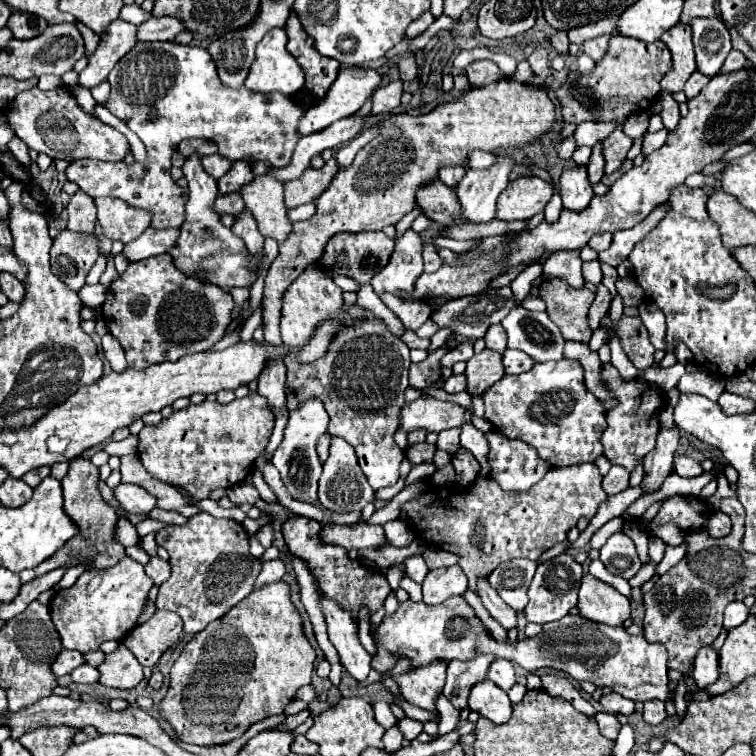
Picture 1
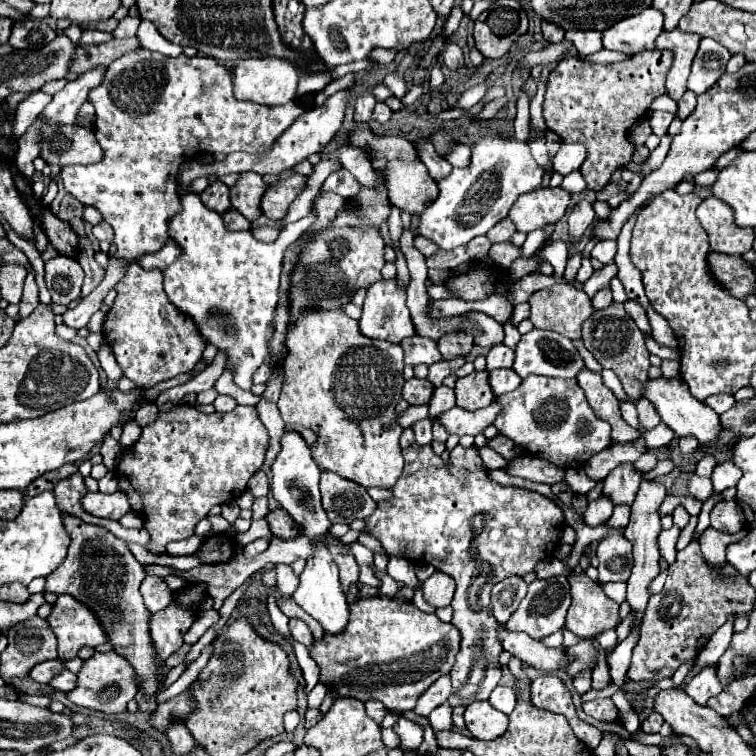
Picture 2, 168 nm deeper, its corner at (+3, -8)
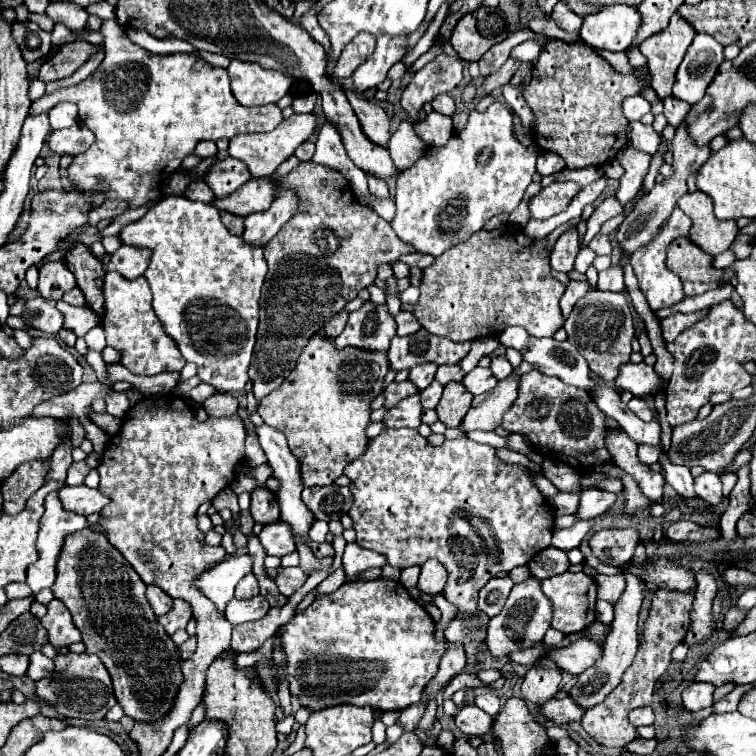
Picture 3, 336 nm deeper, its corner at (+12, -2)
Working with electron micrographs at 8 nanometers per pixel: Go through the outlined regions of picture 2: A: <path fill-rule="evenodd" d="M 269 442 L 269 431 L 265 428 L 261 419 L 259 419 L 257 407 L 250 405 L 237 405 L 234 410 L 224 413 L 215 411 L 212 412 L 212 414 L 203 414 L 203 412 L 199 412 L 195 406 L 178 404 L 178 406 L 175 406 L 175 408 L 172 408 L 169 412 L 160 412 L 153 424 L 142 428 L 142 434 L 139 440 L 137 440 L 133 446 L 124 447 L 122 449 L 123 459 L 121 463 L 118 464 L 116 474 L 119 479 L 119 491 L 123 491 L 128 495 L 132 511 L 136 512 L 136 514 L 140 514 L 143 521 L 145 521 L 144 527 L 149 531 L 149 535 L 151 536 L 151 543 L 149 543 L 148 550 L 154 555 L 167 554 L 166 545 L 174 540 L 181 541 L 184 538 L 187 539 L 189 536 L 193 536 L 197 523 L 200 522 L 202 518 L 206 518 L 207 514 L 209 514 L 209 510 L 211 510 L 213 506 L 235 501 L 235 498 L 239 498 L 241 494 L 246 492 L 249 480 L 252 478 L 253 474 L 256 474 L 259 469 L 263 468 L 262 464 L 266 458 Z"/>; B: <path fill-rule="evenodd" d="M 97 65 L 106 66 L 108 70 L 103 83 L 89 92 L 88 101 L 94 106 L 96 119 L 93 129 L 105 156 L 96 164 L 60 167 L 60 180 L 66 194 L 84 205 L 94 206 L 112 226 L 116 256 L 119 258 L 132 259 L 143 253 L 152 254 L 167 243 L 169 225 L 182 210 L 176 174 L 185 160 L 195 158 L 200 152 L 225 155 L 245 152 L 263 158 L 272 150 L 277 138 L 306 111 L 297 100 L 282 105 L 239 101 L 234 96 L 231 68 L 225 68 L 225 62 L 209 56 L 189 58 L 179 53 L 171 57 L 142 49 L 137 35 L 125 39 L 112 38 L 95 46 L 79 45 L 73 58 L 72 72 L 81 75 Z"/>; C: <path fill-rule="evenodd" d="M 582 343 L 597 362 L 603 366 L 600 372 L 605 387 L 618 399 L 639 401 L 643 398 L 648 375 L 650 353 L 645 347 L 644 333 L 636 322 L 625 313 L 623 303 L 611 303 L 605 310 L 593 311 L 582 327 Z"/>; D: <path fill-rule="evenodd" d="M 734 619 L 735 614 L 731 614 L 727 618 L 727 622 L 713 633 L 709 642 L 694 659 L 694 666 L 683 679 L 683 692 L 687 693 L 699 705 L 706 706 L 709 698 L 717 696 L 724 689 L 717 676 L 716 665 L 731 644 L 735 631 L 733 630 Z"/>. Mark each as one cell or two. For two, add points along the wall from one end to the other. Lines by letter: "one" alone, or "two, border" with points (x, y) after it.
A: one
B: two, border (141, 49), (137, 48), (120, 55), (107, 66)
C: two, border (603, 369), (609, 368), (617, 376), (622, 389), (631, 399)
D: two, border (715, 667), (706, 665), (683, 686)

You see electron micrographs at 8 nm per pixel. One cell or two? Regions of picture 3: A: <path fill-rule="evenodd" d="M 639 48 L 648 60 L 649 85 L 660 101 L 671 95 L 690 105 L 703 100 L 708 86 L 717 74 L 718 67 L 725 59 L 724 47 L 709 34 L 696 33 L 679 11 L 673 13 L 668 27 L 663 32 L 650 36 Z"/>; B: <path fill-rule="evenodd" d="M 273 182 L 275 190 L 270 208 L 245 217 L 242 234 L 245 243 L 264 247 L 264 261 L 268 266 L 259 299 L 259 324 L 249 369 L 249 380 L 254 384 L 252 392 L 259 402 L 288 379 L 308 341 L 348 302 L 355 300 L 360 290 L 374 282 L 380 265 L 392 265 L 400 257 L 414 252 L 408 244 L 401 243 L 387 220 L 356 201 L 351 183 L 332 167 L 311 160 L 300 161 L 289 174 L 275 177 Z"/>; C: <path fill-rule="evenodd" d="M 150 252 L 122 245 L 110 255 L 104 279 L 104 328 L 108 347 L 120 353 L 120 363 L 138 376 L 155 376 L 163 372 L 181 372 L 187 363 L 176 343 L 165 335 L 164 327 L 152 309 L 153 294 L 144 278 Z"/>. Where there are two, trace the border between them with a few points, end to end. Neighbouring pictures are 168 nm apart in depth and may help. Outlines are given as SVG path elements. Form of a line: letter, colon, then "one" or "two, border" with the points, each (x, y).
A: two, border (697, 33), (676, 68), (671, 85), (671, 94)
B: two, border (273, 199), (283, 189), (290, 190), (296, 196), (296, 208), (264, 247)
C: two, border (107, 271), (115, 270), (125, 279), (133, 279), (142, 275)

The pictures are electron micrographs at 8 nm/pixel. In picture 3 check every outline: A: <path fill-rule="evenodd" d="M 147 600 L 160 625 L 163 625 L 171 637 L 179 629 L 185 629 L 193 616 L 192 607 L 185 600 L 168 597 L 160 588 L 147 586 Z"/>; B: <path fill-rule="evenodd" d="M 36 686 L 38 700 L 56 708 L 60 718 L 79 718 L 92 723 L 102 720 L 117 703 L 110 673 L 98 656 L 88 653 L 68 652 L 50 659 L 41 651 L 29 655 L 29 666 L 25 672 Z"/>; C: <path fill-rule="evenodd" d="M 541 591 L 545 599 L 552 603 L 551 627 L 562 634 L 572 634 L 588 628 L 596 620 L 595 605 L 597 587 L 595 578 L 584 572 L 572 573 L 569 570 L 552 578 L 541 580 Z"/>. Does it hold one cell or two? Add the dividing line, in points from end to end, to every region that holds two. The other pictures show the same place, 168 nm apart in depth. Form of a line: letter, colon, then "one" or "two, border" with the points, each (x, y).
A: two, border (173, 599), (171, 610), (158, 617)
B: two, border (53, 659), (51, 675), (34, 681)
C: one

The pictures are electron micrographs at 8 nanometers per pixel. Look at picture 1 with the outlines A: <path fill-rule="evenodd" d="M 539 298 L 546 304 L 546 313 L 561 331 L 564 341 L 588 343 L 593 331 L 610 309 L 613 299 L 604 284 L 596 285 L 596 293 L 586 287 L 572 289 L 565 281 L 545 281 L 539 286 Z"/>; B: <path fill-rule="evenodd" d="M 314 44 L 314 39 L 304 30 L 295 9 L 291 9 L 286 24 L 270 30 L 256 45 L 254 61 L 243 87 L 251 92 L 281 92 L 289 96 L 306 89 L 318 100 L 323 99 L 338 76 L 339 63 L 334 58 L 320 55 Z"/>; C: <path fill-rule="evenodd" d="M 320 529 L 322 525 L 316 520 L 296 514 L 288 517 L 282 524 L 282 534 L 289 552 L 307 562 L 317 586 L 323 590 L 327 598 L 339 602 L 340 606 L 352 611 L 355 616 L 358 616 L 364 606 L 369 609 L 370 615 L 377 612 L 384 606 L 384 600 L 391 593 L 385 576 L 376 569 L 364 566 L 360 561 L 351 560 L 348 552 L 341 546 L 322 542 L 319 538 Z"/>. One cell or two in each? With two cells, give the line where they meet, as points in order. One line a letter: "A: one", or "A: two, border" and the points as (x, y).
A: two, border (595, 293), (592, 303), (588, 307), (588, 324), (593, 330)
B: two, border (283, 26), (287, 37), (287, 51), (295, 59), (304, 74), (304, 88)
C: one

